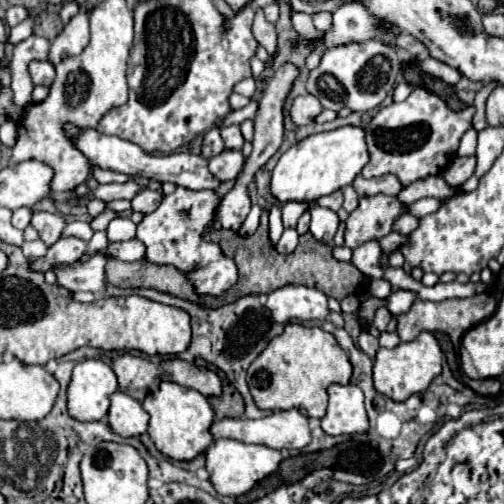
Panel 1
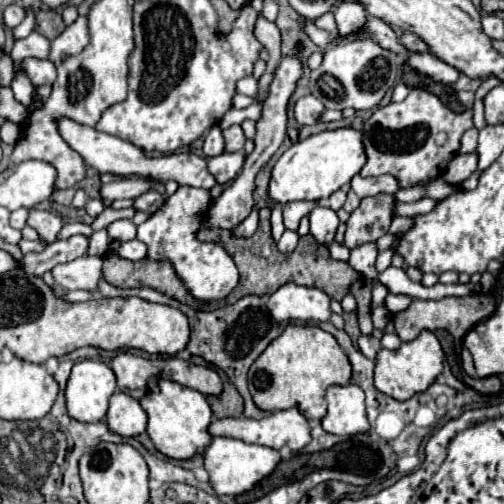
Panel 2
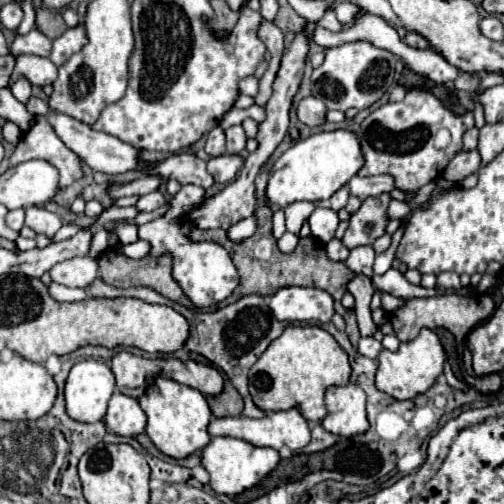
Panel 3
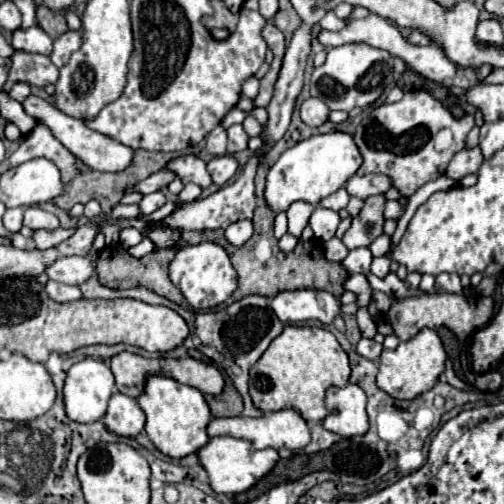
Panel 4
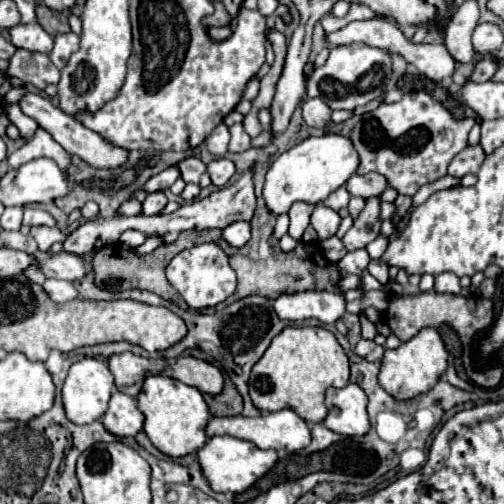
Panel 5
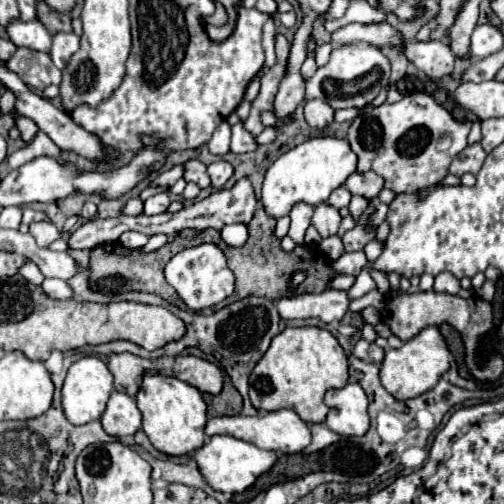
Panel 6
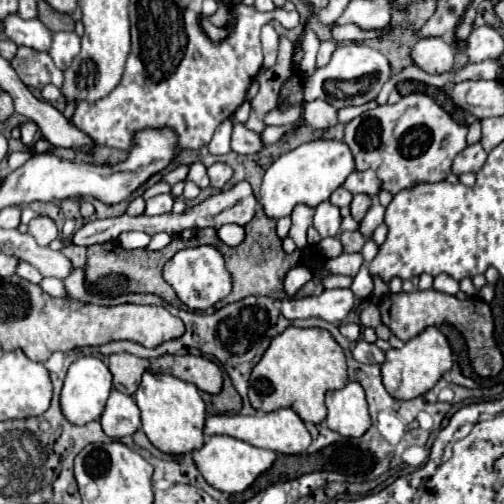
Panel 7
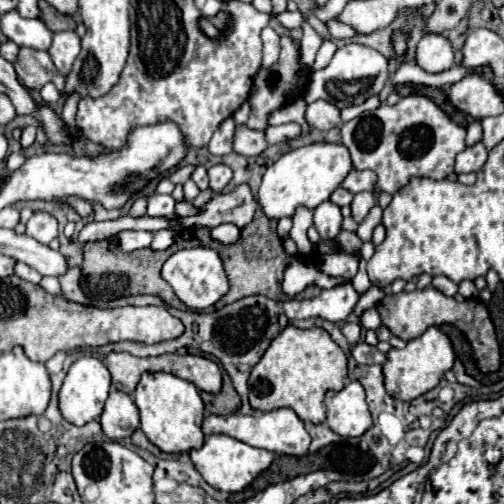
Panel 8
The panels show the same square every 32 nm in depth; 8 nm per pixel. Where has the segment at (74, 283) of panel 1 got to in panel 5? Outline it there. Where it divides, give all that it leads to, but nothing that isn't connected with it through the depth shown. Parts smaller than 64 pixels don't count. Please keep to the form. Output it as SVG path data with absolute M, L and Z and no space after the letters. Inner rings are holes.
M58 252L56 256L52 256L52 260L48 260L48 256L44 256L42 272L46 274L46 278L76 282L76 280L84 278L88 272L92 272L92 266L86 264L78 256L64 256L64 252Z

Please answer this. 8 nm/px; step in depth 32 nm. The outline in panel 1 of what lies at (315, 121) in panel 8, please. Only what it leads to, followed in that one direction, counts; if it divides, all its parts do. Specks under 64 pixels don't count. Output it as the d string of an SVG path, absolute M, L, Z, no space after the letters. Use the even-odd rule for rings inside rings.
M306 94L306 96L298 96L294 98L292 106L290 106L290 118L296 126L304 126L304 124L312 124L314 116L322 112L322 104L316 100L316 96Z

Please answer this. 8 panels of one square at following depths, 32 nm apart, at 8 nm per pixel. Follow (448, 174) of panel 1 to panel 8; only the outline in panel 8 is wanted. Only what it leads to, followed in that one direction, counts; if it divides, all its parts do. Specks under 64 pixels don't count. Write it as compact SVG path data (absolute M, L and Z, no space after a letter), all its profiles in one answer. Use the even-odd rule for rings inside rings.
M478 142L478 144L466 148L464 152L460 152L460 154L456 156L454 172L456 172L456 174L462 174L462 172L478 172L478 170L484 166L486 158L488 158L488 152L486 152L484 144Z

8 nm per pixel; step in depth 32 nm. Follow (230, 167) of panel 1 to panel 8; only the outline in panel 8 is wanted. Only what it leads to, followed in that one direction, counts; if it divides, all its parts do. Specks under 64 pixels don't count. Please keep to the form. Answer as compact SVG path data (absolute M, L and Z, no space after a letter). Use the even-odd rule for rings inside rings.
M216 164L216 166L208 168L208 176L210 176L210 188L214 192L222 192L224 186L232 180L232 170L224 164Z

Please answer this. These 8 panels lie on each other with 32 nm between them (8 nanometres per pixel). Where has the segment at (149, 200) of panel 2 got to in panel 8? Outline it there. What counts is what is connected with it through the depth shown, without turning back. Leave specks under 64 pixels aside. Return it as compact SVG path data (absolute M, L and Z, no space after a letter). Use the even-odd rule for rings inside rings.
M154 194L148 198L148 216L164 216L164 218L176 218L174 212L176 200L172 200L170 194Z

